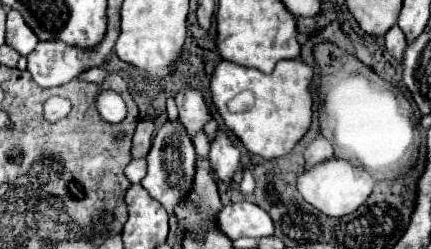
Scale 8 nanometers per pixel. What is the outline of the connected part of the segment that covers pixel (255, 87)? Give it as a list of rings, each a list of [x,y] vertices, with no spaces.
[[[300,59],[278,61],[272,73],[244,69],[234,63],[220,61],[210,79],[212,101],[224,119],[226,127],[254,155],[276,159],[294,149],[312,121],[312,67]]]

